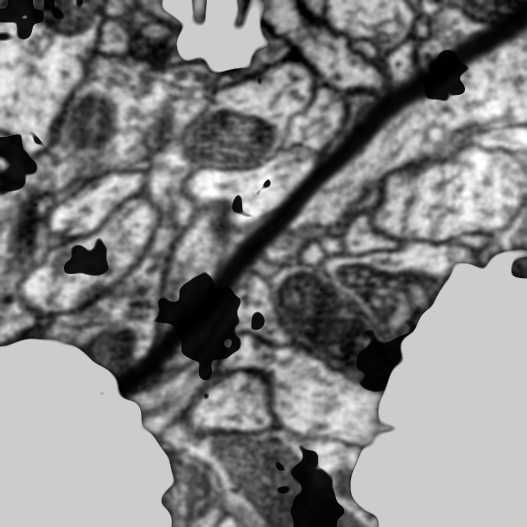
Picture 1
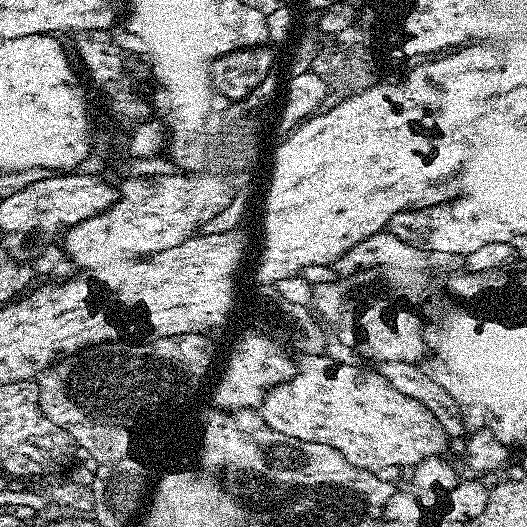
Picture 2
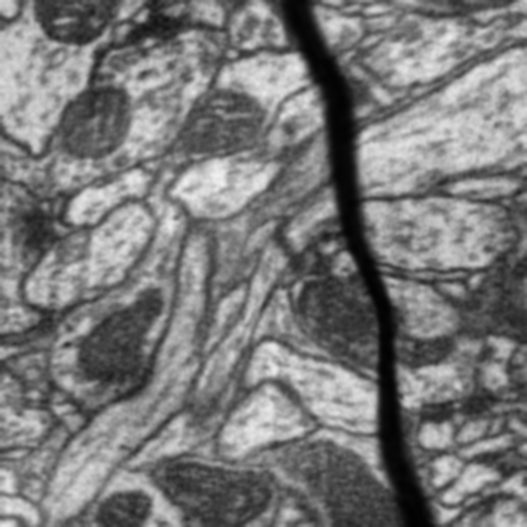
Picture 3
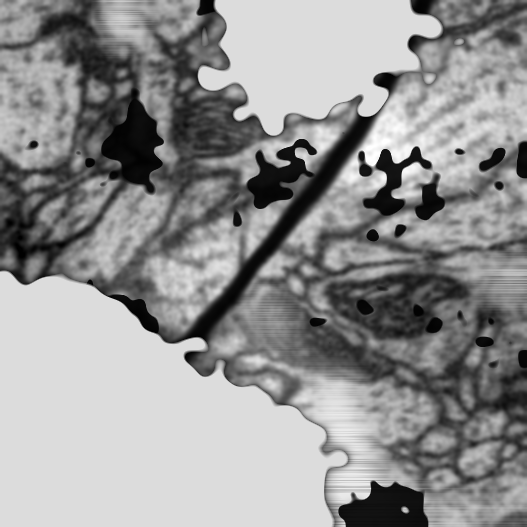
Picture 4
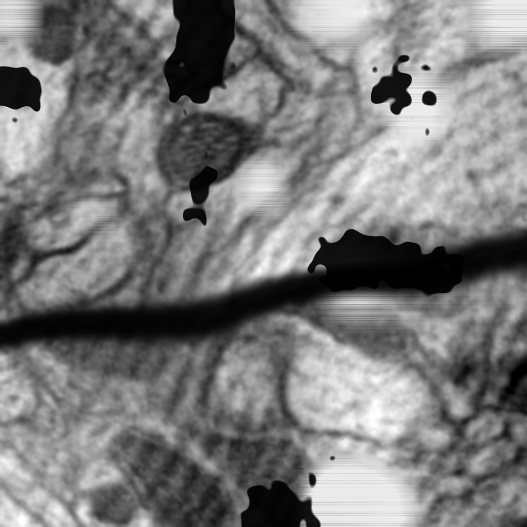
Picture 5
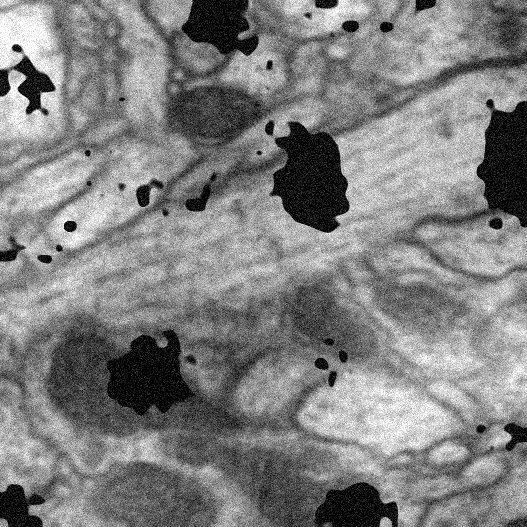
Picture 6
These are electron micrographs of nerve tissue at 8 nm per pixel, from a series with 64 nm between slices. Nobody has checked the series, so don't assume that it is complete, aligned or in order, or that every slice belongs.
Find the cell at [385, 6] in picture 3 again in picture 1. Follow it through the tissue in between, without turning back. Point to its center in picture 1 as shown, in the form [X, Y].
[426, 8]

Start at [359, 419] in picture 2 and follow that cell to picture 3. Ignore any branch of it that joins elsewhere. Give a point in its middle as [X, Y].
[337, 396]

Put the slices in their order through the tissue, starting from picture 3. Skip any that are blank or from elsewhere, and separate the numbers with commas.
3, 1, 5, 4, 6, 2

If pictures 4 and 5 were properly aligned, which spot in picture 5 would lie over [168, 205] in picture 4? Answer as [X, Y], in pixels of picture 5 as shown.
[154, 250]

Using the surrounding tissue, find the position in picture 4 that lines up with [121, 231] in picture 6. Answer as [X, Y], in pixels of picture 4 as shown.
[130, 266]

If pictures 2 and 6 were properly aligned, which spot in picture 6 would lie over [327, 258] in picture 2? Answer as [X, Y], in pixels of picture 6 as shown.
[367, 262]

